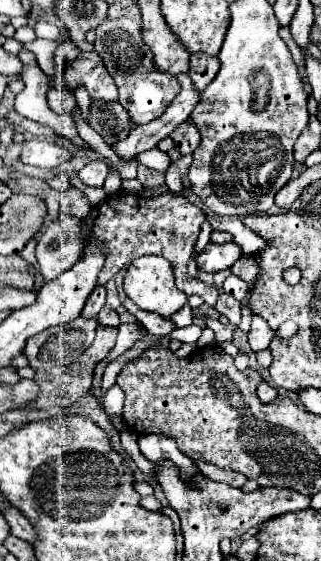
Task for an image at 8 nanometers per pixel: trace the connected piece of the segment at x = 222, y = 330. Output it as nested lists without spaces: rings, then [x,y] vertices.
[[[203,317],[203,319],[205,320],[207,327],[214,330],[216,342],[232,340],[232,330],[234,330],[236,326],[232,326],[230,322],[220,322],[220,320],[211,317]]]

